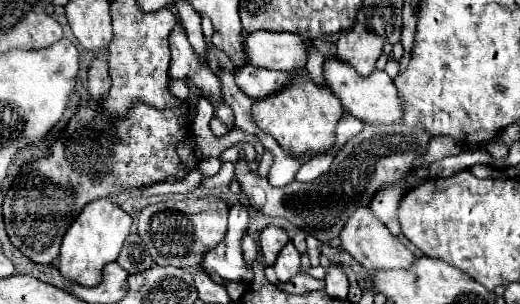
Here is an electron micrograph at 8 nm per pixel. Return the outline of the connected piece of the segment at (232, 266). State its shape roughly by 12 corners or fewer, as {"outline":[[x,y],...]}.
{"outline":[[244,205],[230,209],[228,231],[202,261],[216,279],[254,281],[242,261]]}

